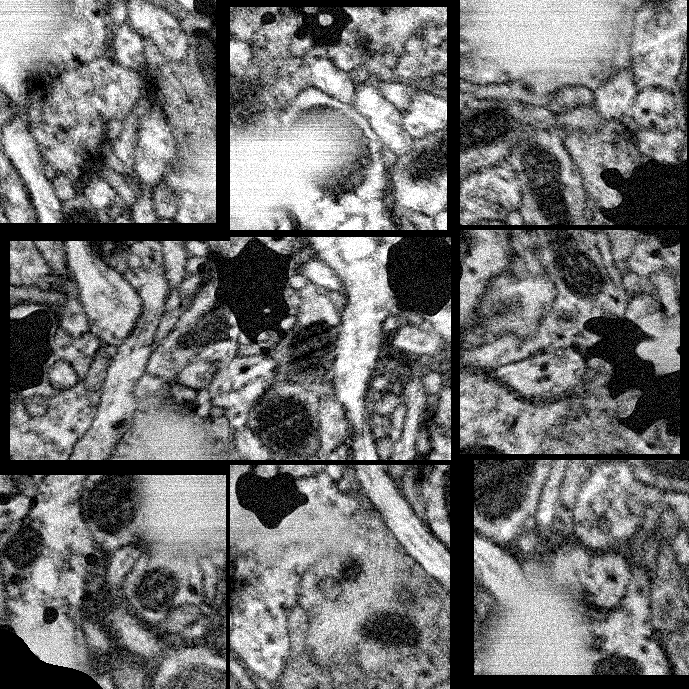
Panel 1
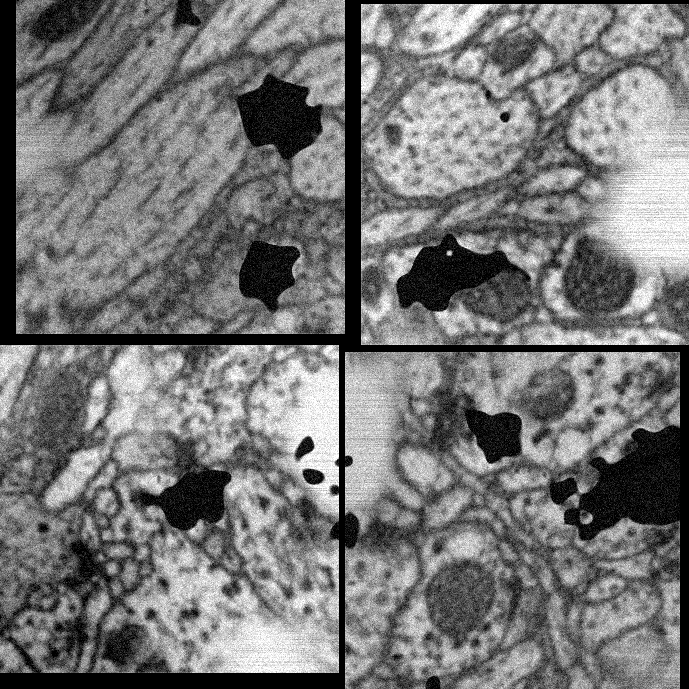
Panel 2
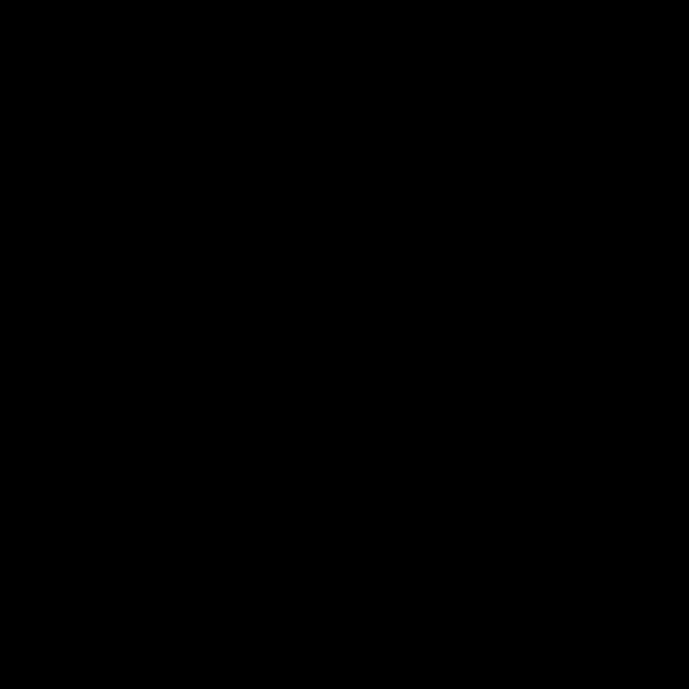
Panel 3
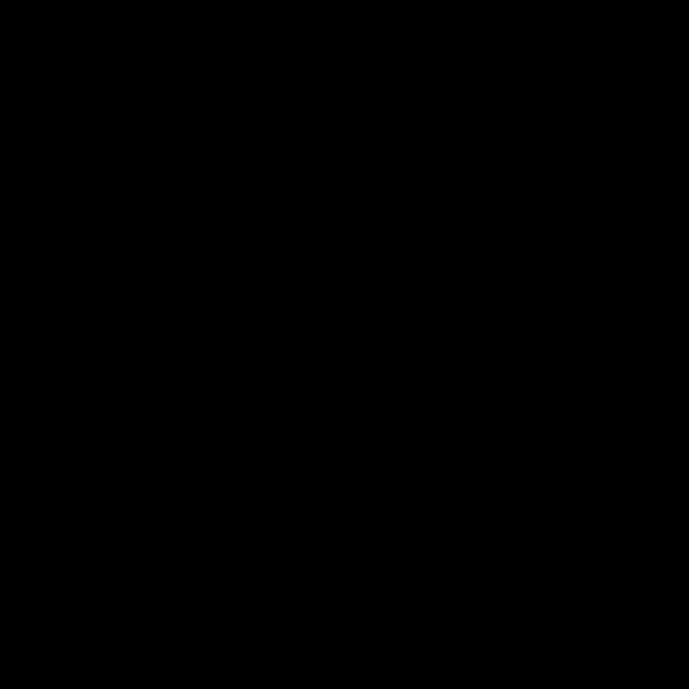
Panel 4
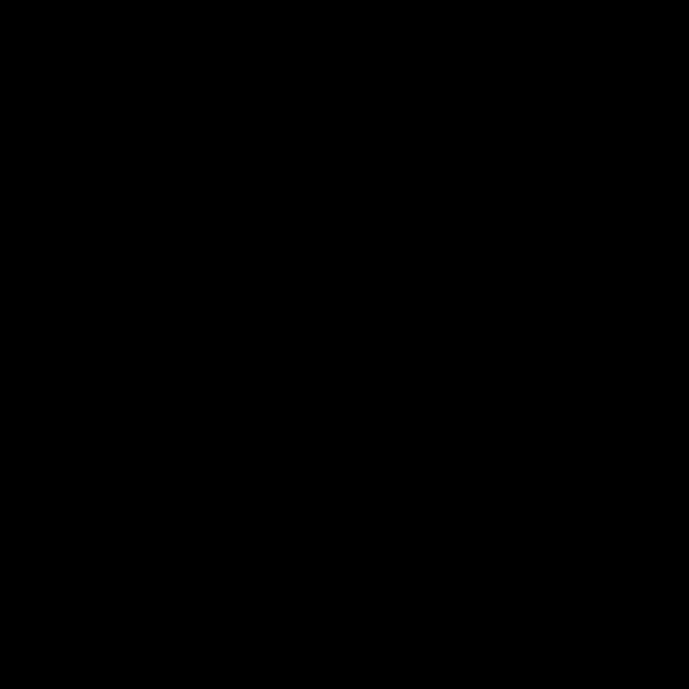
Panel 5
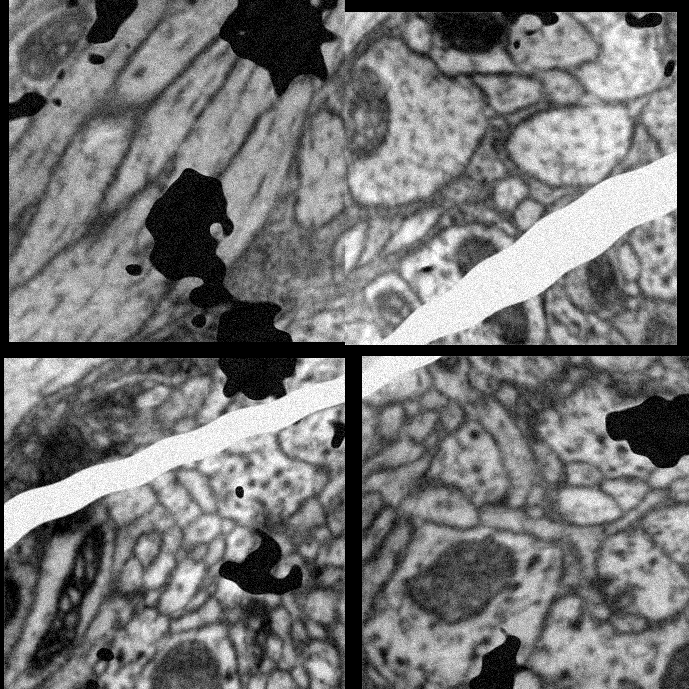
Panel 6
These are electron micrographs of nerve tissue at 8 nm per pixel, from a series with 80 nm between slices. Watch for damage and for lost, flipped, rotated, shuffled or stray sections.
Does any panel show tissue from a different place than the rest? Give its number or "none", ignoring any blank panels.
1

